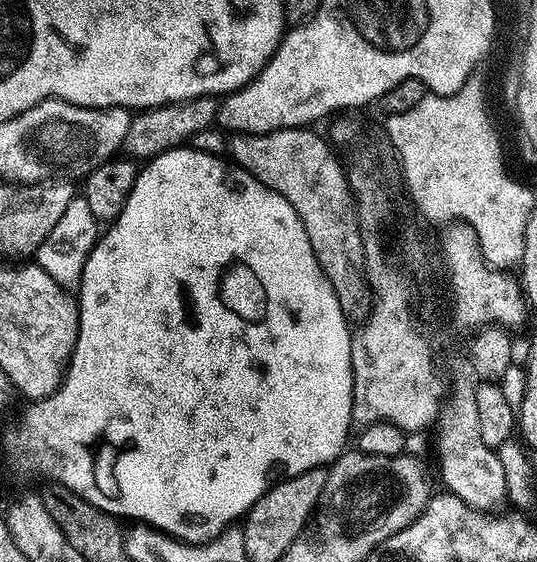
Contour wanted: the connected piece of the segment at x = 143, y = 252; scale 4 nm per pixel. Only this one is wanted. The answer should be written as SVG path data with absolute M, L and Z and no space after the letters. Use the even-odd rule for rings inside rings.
M184 145L184 146L181 146L181 147L174 147L174 149L172 149L172 150L171 150L171 151L166 151L166 152L165 152L165 153L161 153L161 154L160 154L160 155L159 155L159 156L158 156L158 157L157 157L157 158L155 158L155 159L153 159L153 160L150 160L150 162L148 162L148 163L147 163L147 164L146 164L146 166L144 166L144 167L143 167L143 168L142 168L142 170L140 170L140 171L139 171L139 172L138 172L138 175L137 175L137 177L136 177L136 179L135 179L135 183L134 183L134 185L133 185L133 186L132 186L132 189L131 189L131 192L129 192L129 193L128 193L128 199L127 199L127 200L126 200L126 201L125 201L125 205L124 205L124 209L123 209L123 211L122 211L122 212L121 212L121 213L120 213L120 215L119 215L119 216L118 216L118 217L116 217L116 219L114 219L114 221L113 221L113 222L112 222L112 223L111 223L111 224L110 224L110 226L108 226L108 227L107 227L107 228L106 228L106 230L104 230L104 231L103 231L103 232L102 232L102 234L100 234L100 235L99 235L99 236L98 236L98 243L97 243L97 244L95 244L95 247L94 247L94 248L92 248L92 250L91 250L91 251L90 251L90 253L88 253L88 259L87 259L87 260L86 260L86 261L85 261L85 263L84 263L84 271L83 271L83 275L82 275L82 279L81 279L81 281L80 281L80 285L79 285L79 288L78 288L78 290L77 290L77 304L78 304L78 307L79 307L79 332L78 332L78 333L77 333L77 341L76 341L76 342L75 342L75 348L74 348L74 349L73 349L73 353L72 353L72 354L71 354L71 362L70 362L70 363L68 363L68 364L67 364L67 370L66 370L66 372L65 372L65 378L64 378L64 381L63 381L63 384L62 384L62 385L60 385L60 386L59 386L59 387L58 387L58 389L57 389L57 390L56 390L56 391L55 391L55 392L53 392L53 394L52 394L52 395L51 395L51 455L55 455L55 467L54 467L54 469L53 469L53 470L52 470L52 471L50 471L50 472L49 472L49 475L50 475L50 478L51 478L51 479L52 479L52 480L55 480L55 481L58 481L58 482L59 482L59 483L60 483L60 484L66 484L66 487L68 487L68 489L70 489L70 490L71 490L71 491L73 491L73 492L78 492L78 493L88 493L88 492L87 492L87 491L96 491L96 493L97 493L97 494L99 494L99 495L100 495L100 497L101 497L101 498L103 498L103 499L107 499L107 498L109 498L109 497L110 497L110 495L111 495L111 509L110 509L110 508L109 508L109 511L110 511L110 514L111 514L111 515L112 515L112 516L114 516L114 518L115 518L115 519L116 519L116 520L119 520L119 521L122 521L122 520L121 520L121 519L127 519L127 518L129 518L129 517L130 517L130 515L132 515L132 517L133 517L133 518L135 518L135 519L133 519L133 520L134 520L134 522L135 522L135 523L136 523L136 524L146 524L146 525L147 525L147 526L148 526L148 527L151 527L151 528L154 528L154 529L155 529L155 530L157 530L157 531L161 531L161 532L163 532L163 533L164 533L164 534L166 534L166 535L170 535L170 536L171 536L171 537L172 537L172 538L174 538L174 539L175 539L175 540L178 540L178 541L179 541L179 542L180 542L180 543L186 543L186 544L188 544L188 543L189 543L189 542L190 542L190 541L215 541L215 540L217 540L217 539L215 539L215 538L217 538L217 537L218 537L218 535L219 535L219 531L223 531L223 530L225 530L225 529L226 529L226 527L227 527L227 526L229 526L229 525L230 525L230 523L231 523L231 521L230 521L230 519L231 519L231 518L233 518L233 517L235 517L235 518L237 518L237 519L238 519L238 521L239 521L239 520L242 520L242 519L243 519L243 518L244 518L244 516L246 516L246 514L247 514L247 512L248 512L248 511L249 511L249 510L250 510L250 508L251 508L251 507L252 507L252 506L253 506L253 505L254 505L254 503L255 503L255 502L256 502L256 501L258 501L258 499L259 499L259 496L260 496L260 494L261 494L261 493L262 493L262 492L265 492L265 491L267 491L267 489L268 489L268 487L269 487L269 484L270 484L270 483L271 483L271 482L272 482L272 480L274 480L274 479L275 479L275 478L276 478L276 477L290 477L290 476L295 476L295 475L299 475L299 474L303 474L303 473L305 473L305 472L306 472L306 471L308 471L308 469L312 469L312 468L322 468L322 467L323 467L323 466L324 466L324 463L325 463L325 462L323 462L323 459L331 459L331 460L327 460L327 461L335 461L335 460L338 460L338 458L339 458L339 456L340 456L340 455L342 455L342 454L344 454L344 451L345 451L345 448L346 448L346 447L347 447L347 446L348 446L348 444L347 444L347 445L346 445L346 443L347 443L347 434L349 434L349 433L350 433L350 431L353 431L353 408L354 408L354 406L355 406L355 393L354 393L354 389L355 389L355 373L354 373L354 371L352 371L352 370L351 370L351 340L352 340L352 338L353 338L353 331L352 331L352 328L350 328L350 329L349 329L349 328L347 328L347 327L350 327L350 326L349 326L349 321L348 321L348 319L347 319L347 318L346 318L346 317L345 317L345 316L344 316L344 315L343 315L343 310L342 310L342 309L341 309L341 305L340 305L340 304L339 304L339 302L338 302L338 301L337 301L337 293L333 293L333 285L329 285L329 277L325 277L325 273L324 273L324 272L323 272L323 270L322 270L322 269L321 269L321 265L317 265L317 257L313 257L313 245L309 245L309 233L305 233L305 225L301 225L301 217L297 217L297 212L295 212L295 210L294 210L294 209L293 209L293 205L289 205L289 201L285 201L285 197L281 197L281 193L273 193L273 192L272 192L272 191L271 191L271 190L269 190L269 188L267 188L267 187L266 187L266 186L265 186L265 185L261 185L261 181L257 181L257 180L256 180L256 179L254 179L254 178L253 178L253 176L251 176L251 175L250 175L250 174L249 174L249 172L248 172L248 171L245 171L245 170L243 170L243 168L242 168L242 167L240 167L240 166L238 166L238 165L232 165L232 164L231 164L231 163L230 163L230 162L228 162L228 160L227 160L227 159L226 159L226 158L221 158L221 159L218 159L218 158L217 158L217 157L209 157L209 156L208 156L208 155L206 155L206 154L205 154L205 153L197 153L197 152L196 152L196 151L195 151L195 150L194 150L194 149L192 149L192 148L191 148L191 146L190 146L190 145Z

